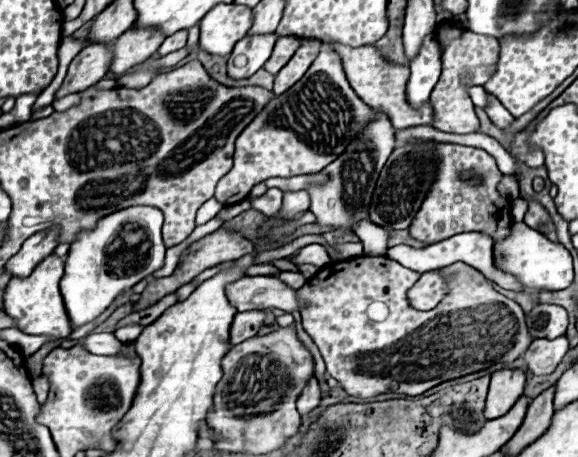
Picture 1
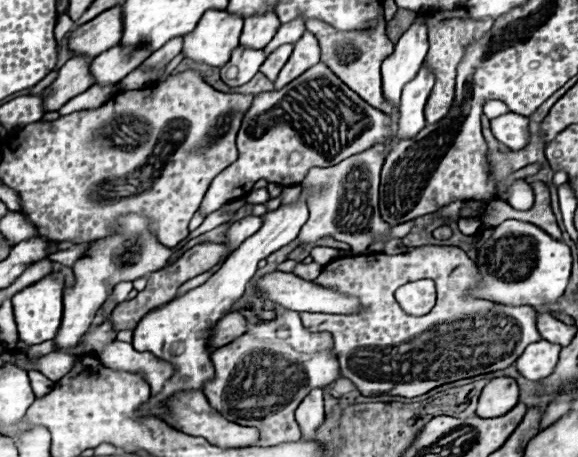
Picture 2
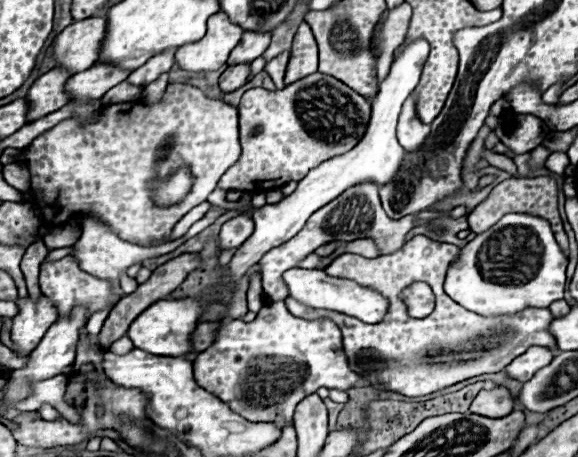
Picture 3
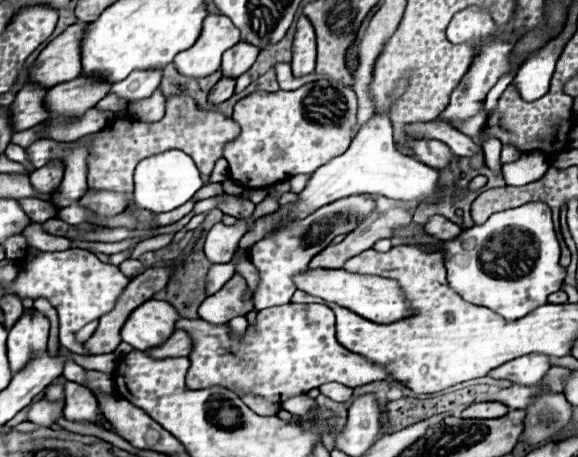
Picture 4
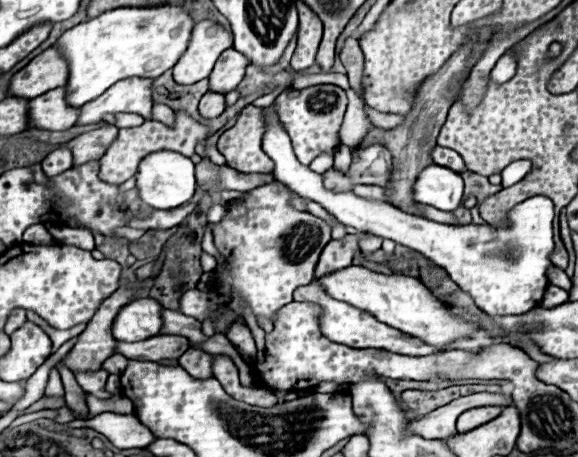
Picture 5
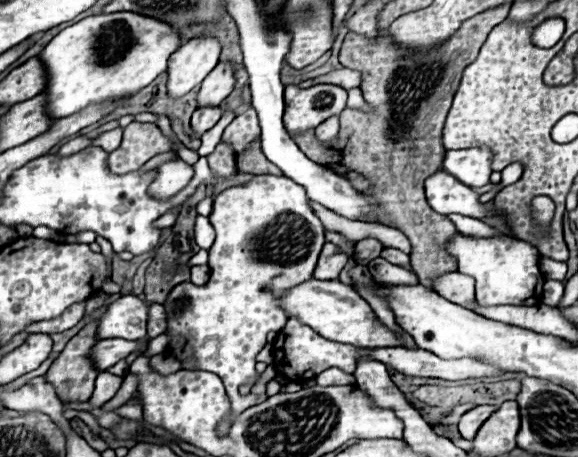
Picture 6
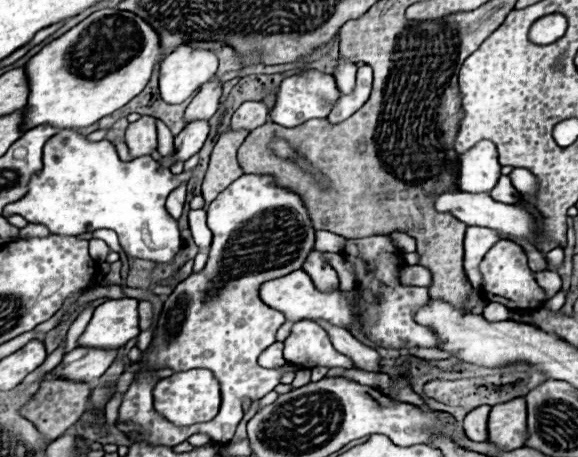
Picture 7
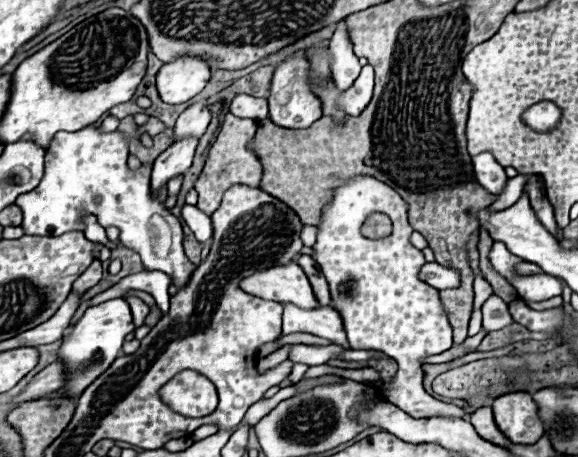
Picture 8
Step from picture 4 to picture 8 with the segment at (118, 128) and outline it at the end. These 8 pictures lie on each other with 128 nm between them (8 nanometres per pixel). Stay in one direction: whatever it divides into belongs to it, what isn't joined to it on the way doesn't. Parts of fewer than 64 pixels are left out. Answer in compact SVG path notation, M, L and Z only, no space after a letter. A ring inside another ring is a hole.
M150 118L150 120L148 120L148 124L138 126L138 134L148 132L150 136L156 136L156 134L160 134L160 132L164 132L164 130L166 130L166 124L164 124L164 122L160 122L160 120L156 120L156 118Z

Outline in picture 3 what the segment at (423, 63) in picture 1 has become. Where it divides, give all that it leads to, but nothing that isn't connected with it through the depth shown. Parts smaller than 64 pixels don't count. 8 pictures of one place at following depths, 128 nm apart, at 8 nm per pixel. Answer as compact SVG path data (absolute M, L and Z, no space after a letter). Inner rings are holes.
M408 98L402 108L400 120L398 120L398 142L408 152L418 152L424 146L428 134L430 134L430 126L420 124L420 120L416 118L416 112L414 112L414 100Z

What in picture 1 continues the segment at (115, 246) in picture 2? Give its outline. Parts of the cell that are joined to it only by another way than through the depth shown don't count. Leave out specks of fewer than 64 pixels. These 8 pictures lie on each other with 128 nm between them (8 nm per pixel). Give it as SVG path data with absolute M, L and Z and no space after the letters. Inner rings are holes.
M124 208L120 212L112 212L112 216L104 216L92 232L84 232L84 236L70 246L64 268L66 272L60 280L60 292L72 328L76 330L96 320L96 316L100 316L100 312L104 312L120 292L160 270L164 266L164 252L162 212L158 208Z

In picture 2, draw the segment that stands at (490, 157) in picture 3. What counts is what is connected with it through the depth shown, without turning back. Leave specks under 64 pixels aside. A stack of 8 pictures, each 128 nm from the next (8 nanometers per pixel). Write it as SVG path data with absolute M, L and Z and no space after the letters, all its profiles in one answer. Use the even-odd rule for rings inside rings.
M514 180L506 194L508 194L508 202L510 202L514 208L526 210L526 208L532 206L534 194L532 194L532 188L530 188L530 184L528 184L526 180Z

